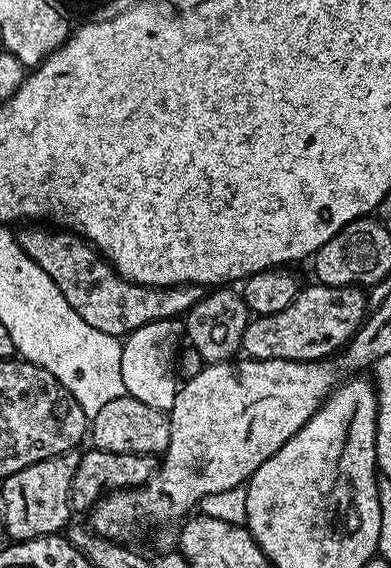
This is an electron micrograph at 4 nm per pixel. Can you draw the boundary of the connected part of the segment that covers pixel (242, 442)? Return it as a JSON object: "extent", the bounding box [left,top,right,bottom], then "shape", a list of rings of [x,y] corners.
{"extent":[88,357,340,544],"shape":[[[243,357],[242,362],[238,361],[203,365],[202,371],[179,385],[176,416],[170,420],[172,440],[158,469],[146,481],[145,486],[108,494],[89,511],[88,525],[94,533],[101,538],[109,538],[112,542],[126,544],[131,541],[129,538],[140,537],[142,530],[149,526],[162,526],[165,522],[174,522],[178,517],[181,519],[189,515],[202,503],[204,496],[228,492],[228,488],[236,488],[249,482],[256,468],[264,464],[264,460],[280,452],[280,448],[284,448],[284,444],[288,444],[288,440],[292,440],[292,436],[296,436],[296,432],[300,432],[300,428],[304,428],[304,424],[312,420],[314,413],[340,382],[338,370],[330,360],[297,362]]]}

